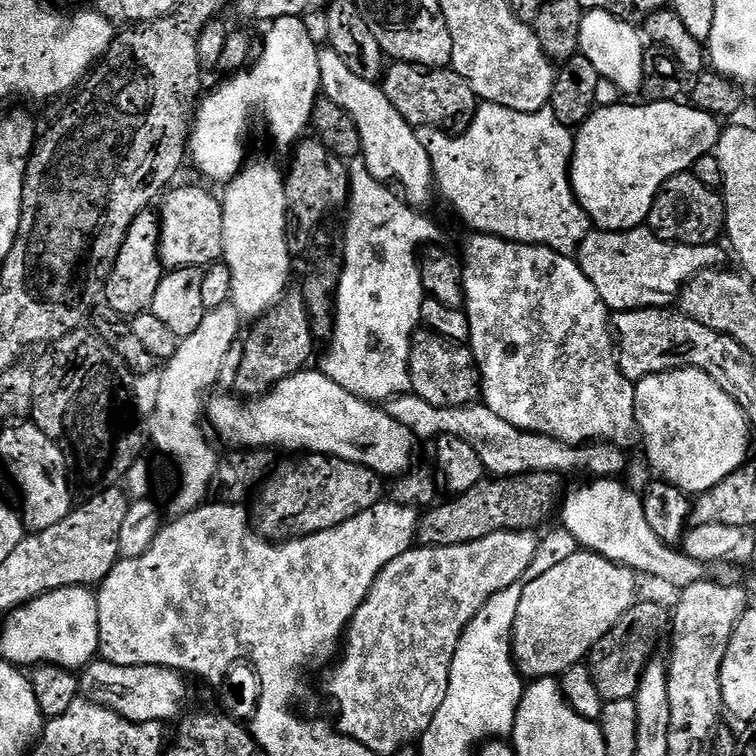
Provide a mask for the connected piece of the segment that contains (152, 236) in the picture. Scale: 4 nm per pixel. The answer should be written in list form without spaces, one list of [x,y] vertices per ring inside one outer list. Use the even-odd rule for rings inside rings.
[[[155,211],[143,212],[131,224],[127,232],[123,250],[112,268],[111,278],[105,288],[105,301],[118,314],[131,318],[138,313],[149,311],[153,304],[158,286],[164,277],[163,263],[160,255],[160,222]]]

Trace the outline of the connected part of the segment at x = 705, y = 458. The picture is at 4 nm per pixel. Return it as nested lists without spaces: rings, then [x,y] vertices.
[[[675,368],[669,372],[652,372],[646,378],[635,381],[635,386],[636,427],[642,437],[642,444],[644,440],[644,452],[648,455],[648,460],[652,463],[653,470],[657,472],[655,475],[659,479],[667,480],[669,484],[689,494],[699,494],[718,486],[718,482],[730,478],[730,474],[734,474],[739,468],[743,468],[748,463],[750,459],[750,453],[748,453],[748,431],[750,431],[748,415],[738,406],[738,402],[734,397],[726,394],[726,390],[722,390],[722,386],[718,386],[718,382],[714,382],[714,378],[710,378],[710,374],[706,374],[697,368]]]

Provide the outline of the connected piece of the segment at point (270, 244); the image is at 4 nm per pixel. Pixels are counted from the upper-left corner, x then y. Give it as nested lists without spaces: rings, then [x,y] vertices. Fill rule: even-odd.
[[[252,164],[241,168],[240,175],[234,177],[223,193],[224,205],[224,255],[223,263],[227,264],[232,275],[231,301],[240,311],[241,317],[261,318],[284,299],[289,291],[288,275],[292,272],[292,256],[288,253],[288,236],[290,237],[290,221],[288,219],[288,203],[284,189],[283,171],[272,164]]]

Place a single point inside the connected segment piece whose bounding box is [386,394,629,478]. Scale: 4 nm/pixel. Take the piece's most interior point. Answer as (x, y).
(506, 450)

